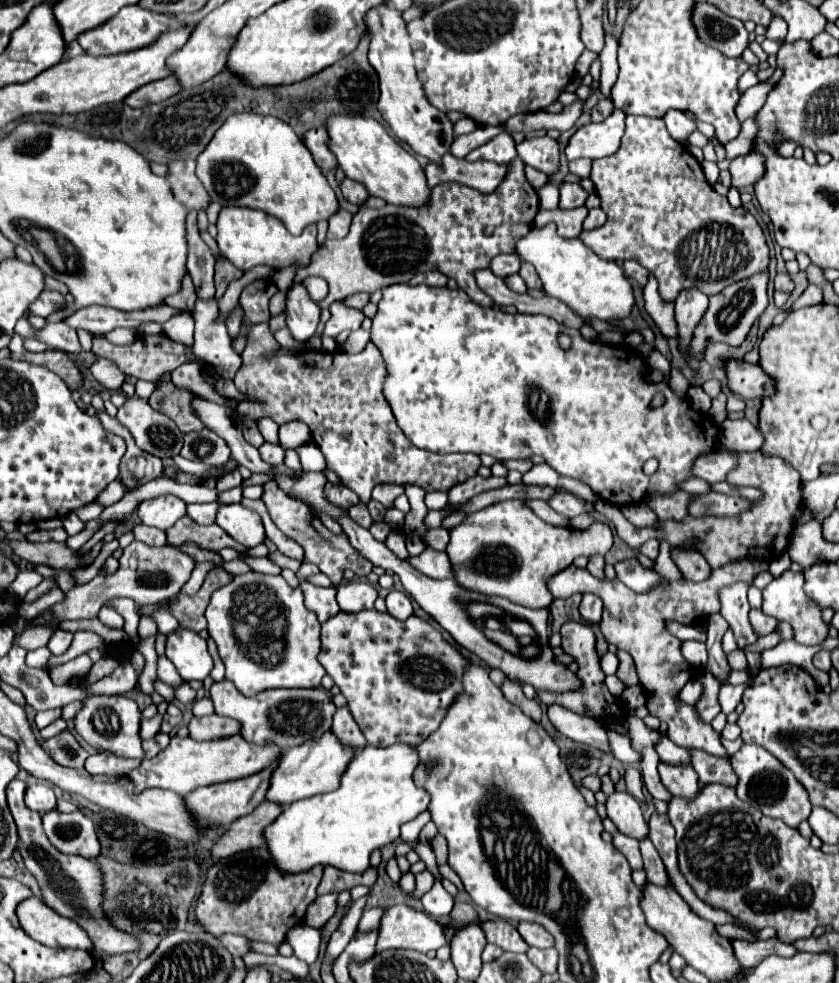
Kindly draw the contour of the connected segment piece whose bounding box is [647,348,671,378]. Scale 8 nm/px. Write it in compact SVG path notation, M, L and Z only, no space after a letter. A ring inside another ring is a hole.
M651 350L649 354L647 354L647 364L651 366L651 368L661 368L663 372L665 372L665 378L669 378L669 366L671 366L671 362L659 352L659 350Z

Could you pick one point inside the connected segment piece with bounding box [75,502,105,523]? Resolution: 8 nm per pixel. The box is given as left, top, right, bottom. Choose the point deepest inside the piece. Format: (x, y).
(91, 511)

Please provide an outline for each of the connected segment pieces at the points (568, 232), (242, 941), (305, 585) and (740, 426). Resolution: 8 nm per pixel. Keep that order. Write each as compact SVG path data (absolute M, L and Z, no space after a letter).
M579 206L579 208L573 208L573 210L561 210L561 208L543 210L543 208L539 208L539 212L535 216L535 226L543 228L545 224L555 224L557 232L561 236L577 238L579 232L581 232L581 224L583 224L585 216L587 216L585 206Z
M227 934L227 936L219 936L219 940L229 946L229 952L233 952L233 956L241 958L245 954L249 954L249 938L245 936L235 936L235 934Z
M301 582L299 586L301 586L303 594L305 594L305 606L317 614L319 622L325 622L331 616L341 612L341 608L339 608L339 604L335 600L335 590L337 590L335 586L321 588L321 586L315 586L311 582Z
M741 418L741 420L725 420L721 426L719 426L719 432L721 432L721 444L727 448L727 450L733 450L737 454L741 452L755 452L761 448L763 440L761 440L761 434L757 432L757 428Z

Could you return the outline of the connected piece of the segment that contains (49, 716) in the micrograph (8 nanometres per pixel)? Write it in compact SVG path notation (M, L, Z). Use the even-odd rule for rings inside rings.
M55 708L55 710L45 710L45 712L37 712L35 716L35 724L37 728L45 728L47 724L51 724L53 720L61 718L61 708Z

